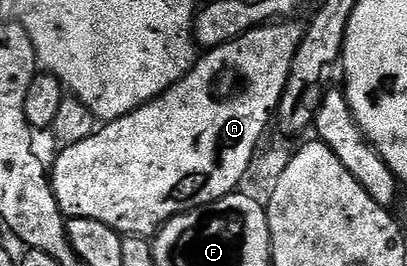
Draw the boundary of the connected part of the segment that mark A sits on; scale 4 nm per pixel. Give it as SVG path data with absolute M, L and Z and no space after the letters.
M296 22L263 24L260 28L255 28L234 38L234 42L226 42L226 46L207 49L197 59L196 65L178 83L164 91L161 96L146 102L141 108L122 118L101 123L90 138L86 138L82 142L63 145L59 149L61 152L57 154L56 161L50 164L50 179L54 198L60 209L64 211L65 217L94 218L94 222L106 222L106 226L110 226L115 232L121 233L125 237L152 238L172 217L181 216L183 212L192 212L195 208L204 208L206 205L218 202L237 191L241 187L240 183L243 182L244 175L248 172L248 167L252 164L252 159L256 156L256 147L259 146L264 131L267 130L268 124L270 128L273 123L274 113L286 90L286 82L290 78L290 66L294 62L294 54L300 43L304 41L304 28L292 23Z

